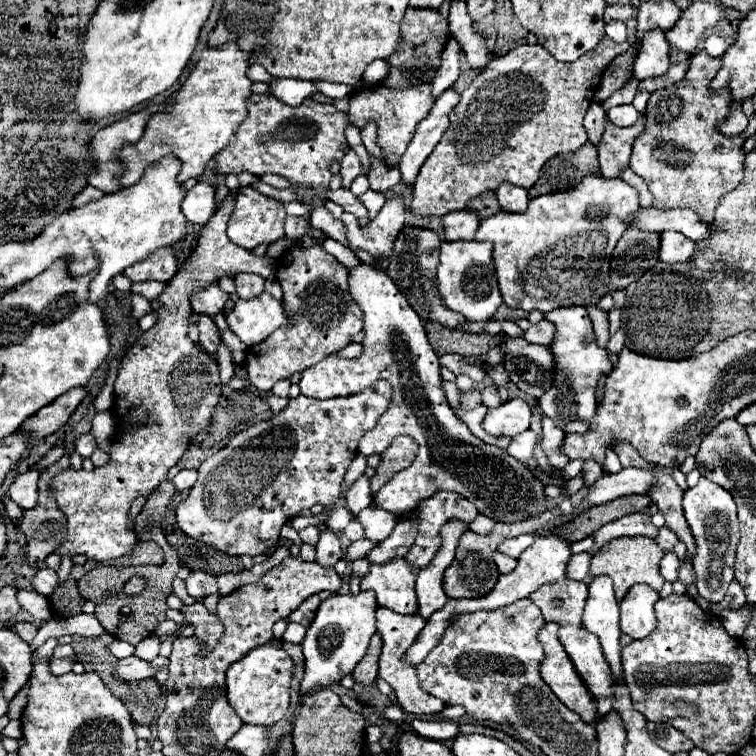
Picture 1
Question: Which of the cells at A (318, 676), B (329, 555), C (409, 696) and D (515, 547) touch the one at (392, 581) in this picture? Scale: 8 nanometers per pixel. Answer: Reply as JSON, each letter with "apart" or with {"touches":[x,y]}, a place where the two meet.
{"A":{"touches":[374,594]},"B":"apart","C":{"touches":[396,611]},"D":"apart"}

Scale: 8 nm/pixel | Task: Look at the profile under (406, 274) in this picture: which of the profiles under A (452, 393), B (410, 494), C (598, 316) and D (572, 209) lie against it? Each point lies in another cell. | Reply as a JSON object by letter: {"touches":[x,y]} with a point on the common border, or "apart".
{"A":"apart","B":{"touches":[404,296]},"C":"apart","D":"apart"}

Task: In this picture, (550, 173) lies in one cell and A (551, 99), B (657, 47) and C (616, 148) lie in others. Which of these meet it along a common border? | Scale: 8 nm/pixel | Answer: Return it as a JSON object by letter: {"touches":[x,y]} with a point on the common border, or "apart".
{"A":{"touches":[552,157]},"B":"apart","C":{"touches":[598,159]}}

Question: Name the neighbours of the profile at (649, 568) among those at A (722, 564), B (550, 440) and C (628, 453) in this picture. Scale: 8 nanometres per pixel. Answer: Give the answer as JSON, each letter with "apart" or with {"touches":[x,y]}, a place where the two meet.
{"A":"apart","B":"apart","C":"apart"}

